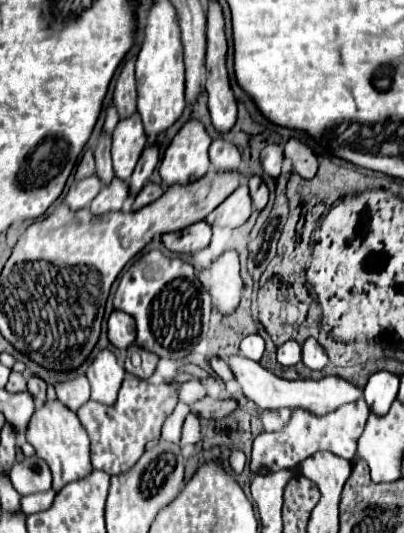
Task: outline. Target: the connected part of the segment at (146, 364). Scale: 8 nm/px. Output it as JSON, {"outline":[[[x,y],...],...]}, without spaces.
{"outline":[[[140,350],[140,356],[142,356],[142,366],[140,368],[132,368],[130,364],[126,364],[126,370],[132,372],[134,376],[142,378],[142,380],[148,380],[154,374],[154,370],[156,370],[158,356],[154,356],[152,352],[146,352],[146,350]]]}

